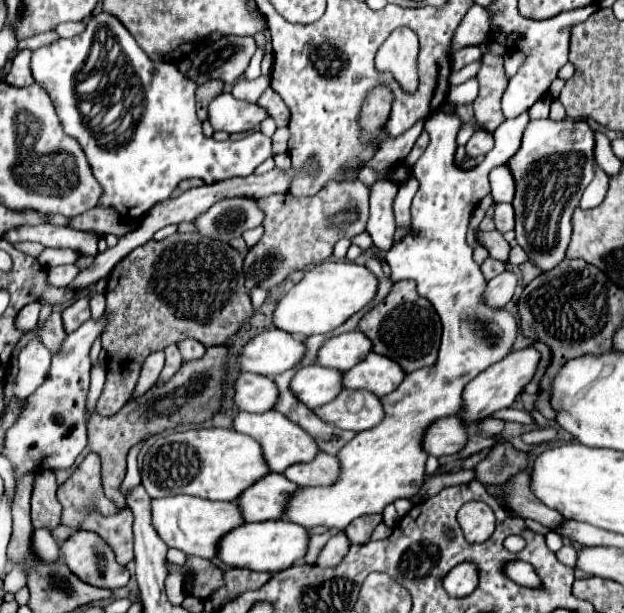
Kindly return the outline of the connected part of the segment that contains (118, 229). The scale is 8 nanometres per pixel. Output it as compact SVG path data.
M94 207L92 211L70 219L72 229L96 229L101 235L114 234L118 238L124 235L124 232L130 232L138 228L138 225L126 225L120 221L120 215L115 209L106 209L106 207Z

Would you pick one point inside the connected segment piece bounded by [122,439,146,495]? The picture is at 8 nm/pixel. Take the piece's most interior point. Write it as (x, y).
(133, 475)

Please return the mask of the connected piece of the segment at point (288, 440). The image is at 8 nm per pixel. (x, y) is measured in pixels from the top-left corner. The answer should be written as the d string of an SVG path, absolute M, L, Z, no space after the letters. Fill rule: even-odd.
M274 409L266 411L262 415L240 411L238 417L234 419L234 429L254 437L262 445L264 457L266 457L266 461L270 465L270 471L274 471L274 473L284 473L284 469L294 465L294 463L310 463L320 453L318 441L314 441L310 437L310 433L306 433L302 427L294 425L294 421L282 417L282 413L278 413Z

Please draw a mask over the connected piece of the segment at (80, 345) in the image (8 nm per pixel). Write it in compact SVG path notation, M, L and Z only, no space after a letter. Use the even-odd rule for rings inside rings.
M104 313L100 319L86 321L86 325L80 325L76 333L70 333L60 349L58 355L52 357L52 369L46 377L46 381L28 397L28 405L22 411L20 419L8 429L6 433L6 449L4 455L14 463L16 475L30 473L36 469L68 469L76 461L76 457L86 447L86 419L84 419L84 403L86 393L90 387L90 359L88 351L92 343L102 335L102 331L108 325L108 315Z

